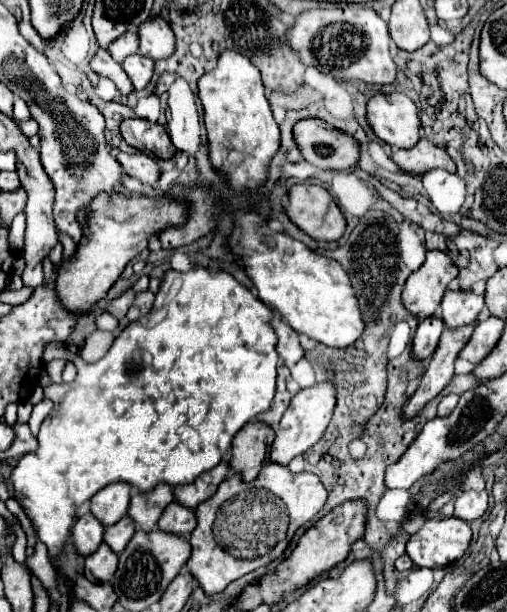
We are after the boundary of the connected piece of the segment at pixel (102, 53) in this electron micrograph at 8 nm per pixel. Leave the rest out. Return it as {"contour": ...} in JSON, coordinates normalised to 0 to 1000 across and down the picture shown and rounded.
{"contour":[[[193,80],[193,83],[189,83],[189,90],[178,96],[178,109],[181,109],[181,116],[193,119],[197,126],[221,129],[225,139],[233,142],[233,149],[237,149],[241,155],[252,155],[252,152],[264,145],[260,136],[256,136],[256,129],[252,129],[252,123],[249,123],[245,113],[241,113],[241,106],[229,103],[209,80]]]}

